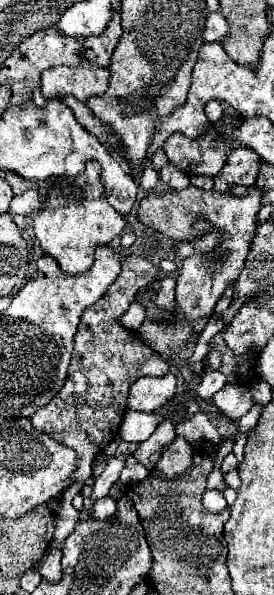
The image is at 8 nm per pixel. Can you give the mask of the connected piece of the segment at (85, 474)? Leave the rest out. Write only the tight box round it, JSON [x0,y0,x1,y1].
[31,255,171,483]

